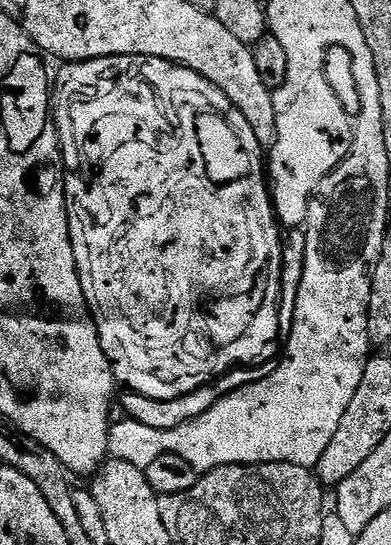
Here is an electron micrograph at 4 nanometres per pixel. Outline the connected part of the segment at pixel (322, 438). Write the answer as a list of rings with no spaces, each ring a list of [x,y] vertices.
[[[281,357],[268,375],[237,390],[231,390],[202,416],[173,430],[146,428],[131,420],[113,421],[108,427],[108,452],[118,460],[146,468],[168,454],[196,472],[216,470],[220,466],[260,466],[264,462],[289,462],[315,468],[322,452],[330,444],[322,404],[314,402],[312,372],[304,384],[288,372],[288,362]]]

